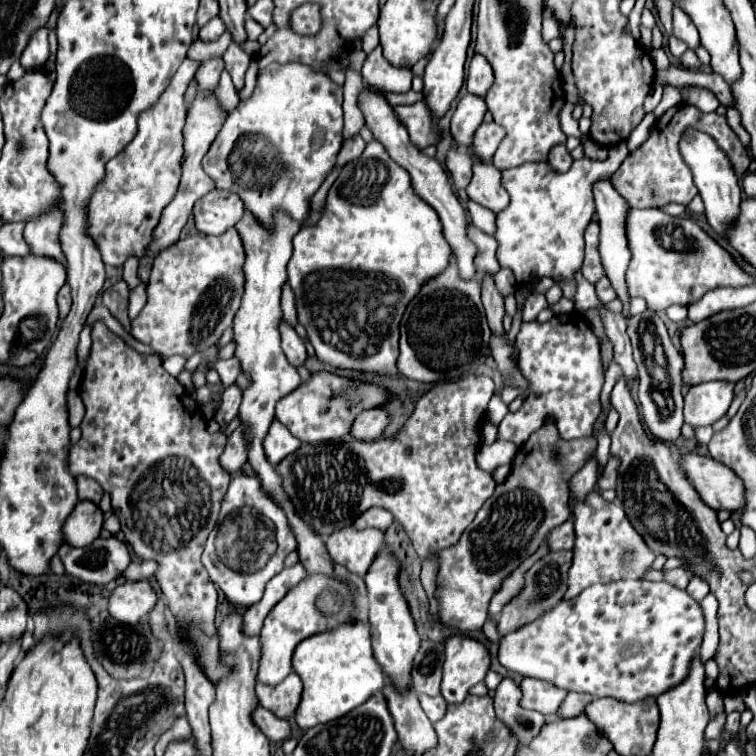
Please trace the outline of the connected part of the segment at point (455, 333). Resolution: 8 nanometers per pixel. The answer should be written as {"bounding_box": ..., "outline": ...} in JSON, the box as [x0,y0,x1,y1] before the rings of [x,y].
{"bounding_box":[399,223,501,383],"outline":[[[473,223],[467,225],[467,237],[477,245],[477,255],[475,255],[475,279],[459,279],[459,269],[455,267],[455,255],[451,255],[449,259],[449,267],[437,275],[435,279],[429,279],[419,295],[415,295],[415,299],[411,299],[411,303],[407,305],[403,319],[401,319],[401,339],[399,339],[399,371],[407,377],[407,379],[415,379],[421,383],[435,383],[443,377],[449,375],[451,369],[455,369],[457,365],[461,367],[463,363],[469,363],[469,359],[477,359],[477,355],[483,349],[483,343],[487,343],[489,349],[489,339],[491,339],[491,329],[487,325],[485,319],[485,307],[481,303],[481,287],[483,287],[483,277],[485,275],[495,275],[501,267],[495,259],[495,251],[497,251],[497,241],[479,231]]]}

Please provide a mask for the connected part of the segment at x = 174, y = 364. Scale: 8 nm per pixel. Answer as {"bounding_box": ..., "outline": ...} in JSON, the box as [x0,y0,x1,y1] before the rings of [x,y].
{"bounding_box":[163,356,187,377],"outline":[[[173,356],[164,360],[163,368],[173,377],[177,377],[185,368],[187,359],[181,356]]]}

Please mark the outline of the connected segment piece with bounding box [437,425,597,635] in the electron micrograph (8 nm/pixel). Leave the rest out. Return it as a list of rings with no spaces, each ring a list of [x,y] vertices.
[[[543,425],[517,451],[511,473],[495,487],[459,543],[439,551],[439,609],[441,621],[455,633],[479,631],[487,619],[487,607],[501,581],[531,557],[547,533],[567,521],[567,481],[593,457],[595,437],[565,441],[557,425]]]

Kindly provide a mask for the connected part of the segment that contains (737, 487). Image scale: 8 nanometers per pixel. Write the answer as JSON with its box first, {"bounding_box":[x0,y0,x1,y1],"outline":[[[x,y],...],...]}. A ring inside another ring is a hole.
{"bounding_box":[683,453,745,511],"outline":[[[701,453],[683,455],[685,477],[699,491],[701,499],[715,511],[741,511],[745,501],[743,481],[723,463]]]}

